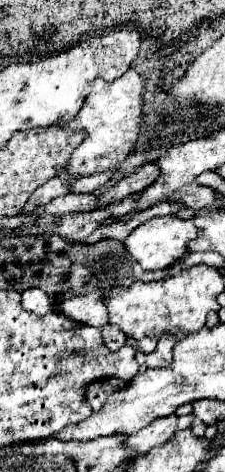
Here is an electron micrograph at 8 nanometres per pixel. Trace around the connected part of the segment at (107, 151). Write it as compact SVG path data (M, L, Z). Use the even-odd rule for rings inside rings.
M129 69L121 79L103 81L95 79L93 91L83 105L83 111L69 121L59 123L63 129L85 129L87 139L73 151L71 163L67 173L71 175L95 175L109 167L121 165L131 153L141 133L141 117L143 117L143 93L145 93L145 79L135 71Z

